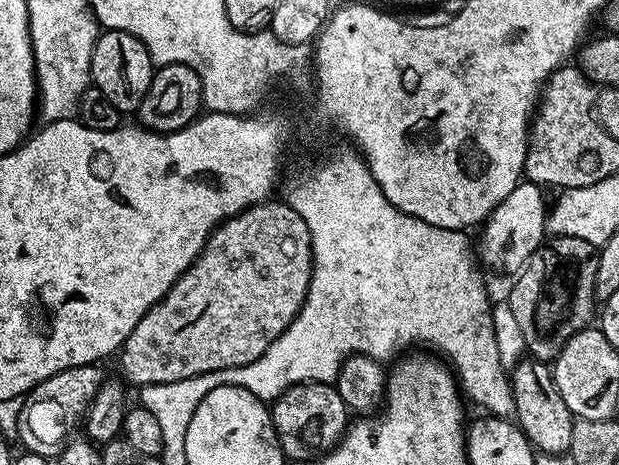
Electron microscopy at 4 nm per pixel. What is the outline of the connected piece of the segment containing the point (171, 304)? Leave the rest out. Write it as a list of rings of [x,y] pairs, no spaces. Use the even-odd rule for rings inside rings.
[[[264,201],[258,203],[249,209],[245,209],[240,215],[235,215],[233,218],[219,224],[215,228],[215,232],[207,238],[207,243],[203,246],[201,253],[195,258],[189,270],[181,273],[181,277],[169,289],[169,293],[165,293],[165,297],[161,301],[157,301],[157,305],[153,305],[153,309],[149,309],[149,313],[145,313],[145,317],[141,317],[141,321],[137,321],[137,329],[133,329],[133,333],[129,333],[129,337],[123,342],[117,355],[119,367],[123,370],[121,372],[122,378],[128,384],[136,383],[136,388],[142,389],[148,387],[150,383],[172,383],[173,381],[181,381],[185,377],[197,377],[201,373],[220,371],[226,367],[249,365],[249,361],[257,361],[257,357],[261,357],[261,353],[265,353],[265,349],[269,349],[269,345],[273,345],[273,341],[277,341],[277,337],[281,337],[281,333],[285,333],[285,329],[289,329],[291,322],[299,316],[299,310],[309,289],[309,281],[311,280],[311,238],[301,213],[294,211],[290,203],[286,201],[275,202]]]

